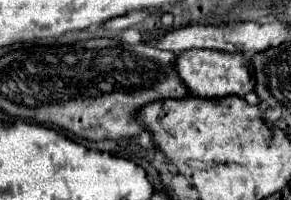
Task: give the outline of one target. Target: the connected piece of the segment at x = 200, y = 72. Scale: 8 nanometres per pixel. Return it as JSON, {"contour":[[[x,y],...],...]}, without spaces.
{"contour":[[[189,49],[177,59],[179,77],[189,85],[191,95],[199,97],[227,97],[227,95],[247,95],[253,91],[251,81],[251,61],[243,53],[227,53],[217,49]]]}

